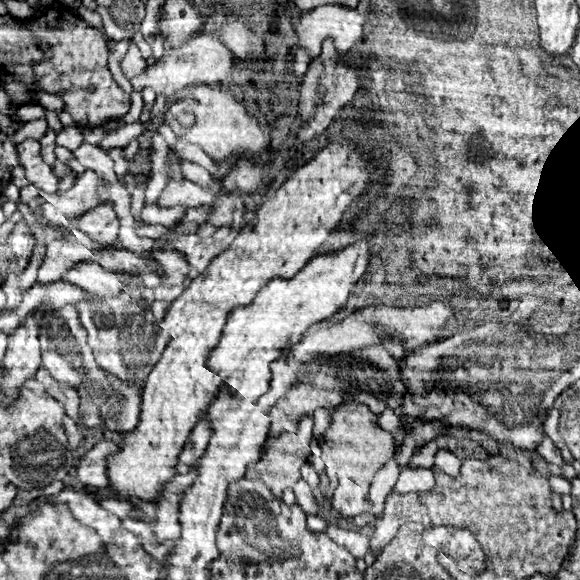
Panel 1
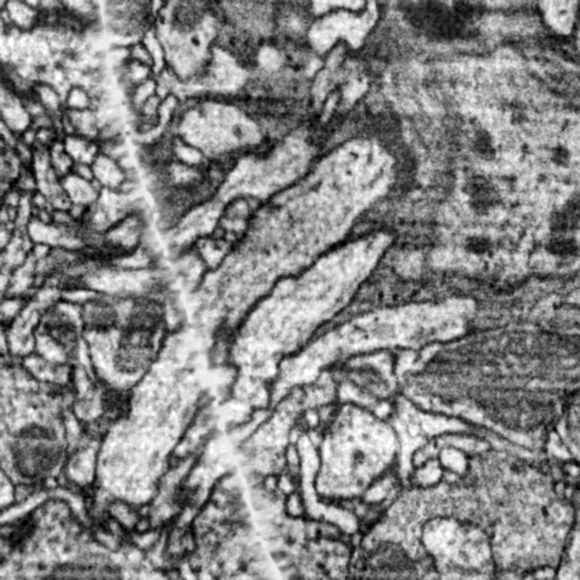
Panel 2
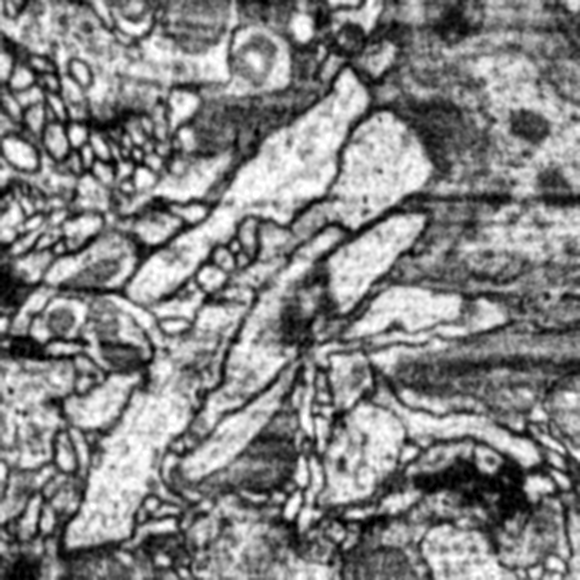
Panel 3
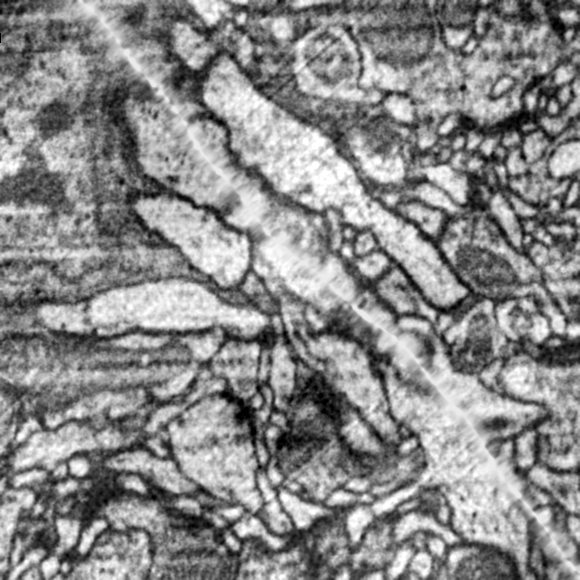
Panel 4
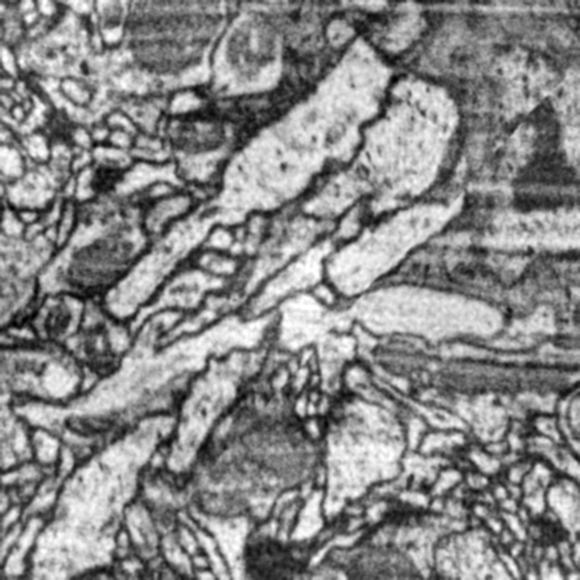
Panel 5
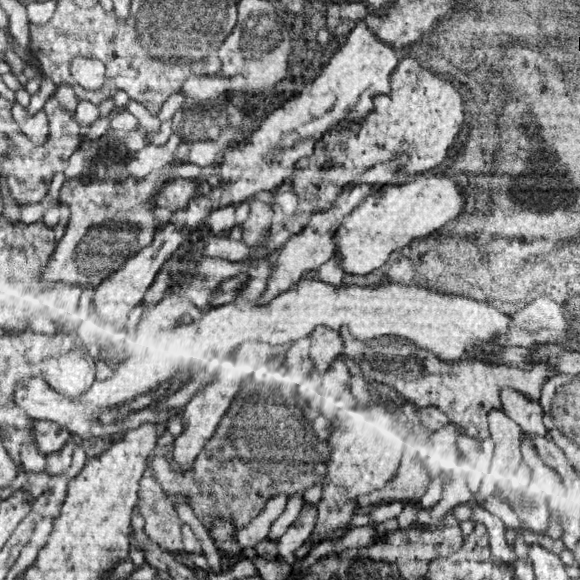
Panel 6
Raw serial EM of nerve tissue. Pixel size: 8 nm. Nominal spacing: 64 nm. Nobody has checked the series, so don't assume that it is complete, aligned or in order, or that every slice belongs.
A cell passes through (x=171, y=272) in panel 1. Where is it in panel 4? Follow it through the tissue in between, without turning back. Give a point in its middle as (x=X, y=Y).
(x=371, y=266)

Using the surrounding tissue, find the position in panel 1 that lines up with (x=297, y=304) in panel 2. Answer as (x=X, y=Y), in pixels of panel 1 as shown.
(x=290, y=301)

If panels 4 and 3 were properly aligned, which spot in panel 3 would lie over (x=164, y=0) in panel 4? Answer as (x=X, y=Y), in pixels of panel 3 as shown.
(x=416, y=0)

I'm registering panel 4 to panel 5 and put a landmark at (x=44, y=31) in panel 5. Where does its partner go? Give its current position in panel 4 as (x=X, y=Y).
(x=525, y=19)

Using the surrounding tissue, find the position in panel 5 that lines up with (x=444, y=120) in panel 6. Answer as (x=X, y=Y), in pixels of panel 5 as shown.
(x=446, y=127)

